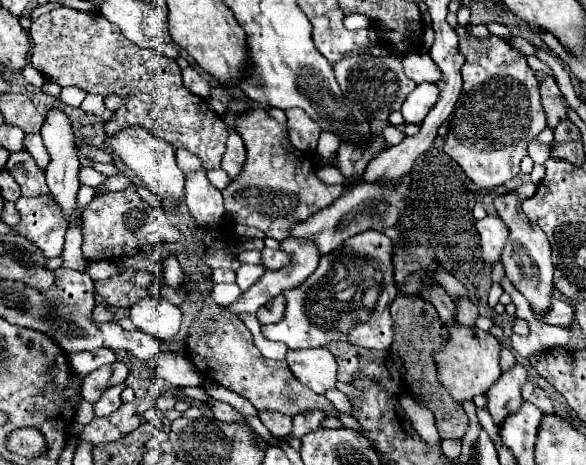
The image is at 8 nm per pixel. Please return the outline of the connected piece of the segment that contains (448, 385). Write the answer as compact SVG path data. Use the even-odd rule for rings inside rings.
M450 322L446 324L446 328L448 328L448 340L434 354L440 384L458 402L472 400L478 394L486 394L486 390L500 378L500 366L498 366L500 342L484 330L462 326L458 322Z

